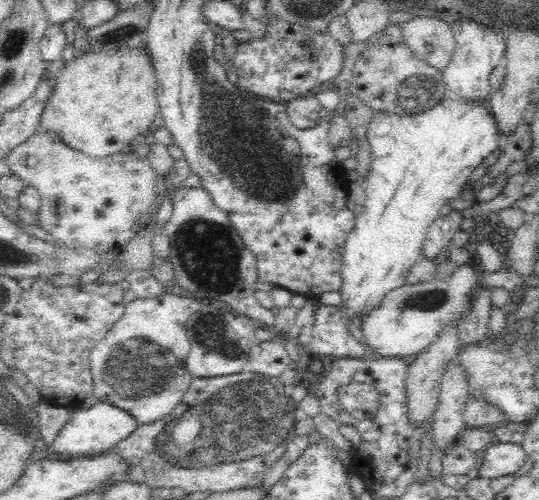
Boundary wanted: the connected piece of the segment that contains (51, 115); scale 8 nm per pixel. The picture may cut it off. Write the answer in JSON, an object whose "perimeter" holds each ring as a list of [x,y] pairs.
{"perimeter":[[[144,46],[78,54],[58,72],[53,82],[52,94],[44,105],[36,133],[52,133],[66,146],[92,158],[104,158],[120,151],[124,152],[128,143],[135,136],[148,131],[159,116],[154,69]]]}

